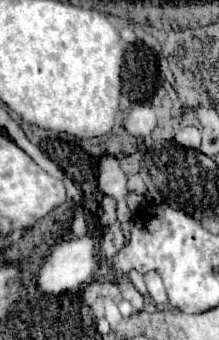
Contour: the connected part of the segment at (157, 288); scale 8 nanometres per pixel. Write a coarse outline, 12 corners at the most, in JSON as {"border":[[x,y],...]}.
{"border":[[148,273],[146,287],[150,299],[162,309],[174,309],[168,301],[162,279]]}

